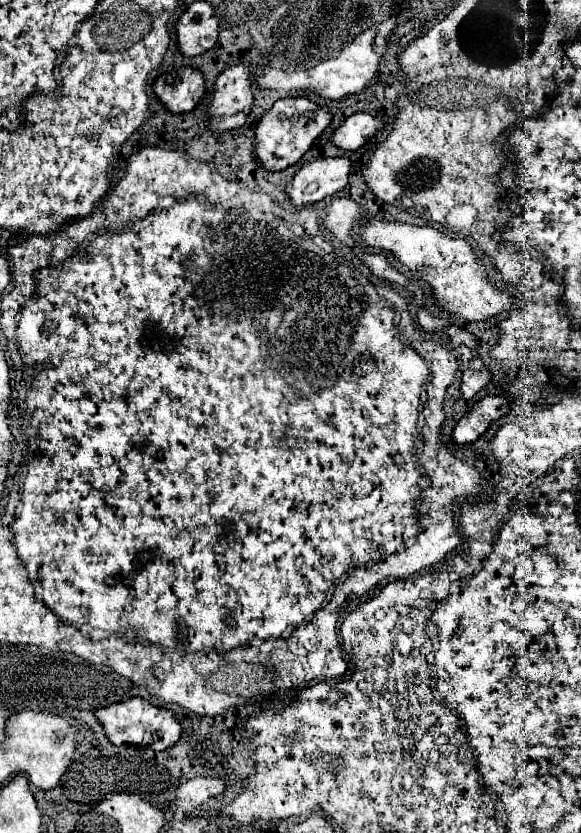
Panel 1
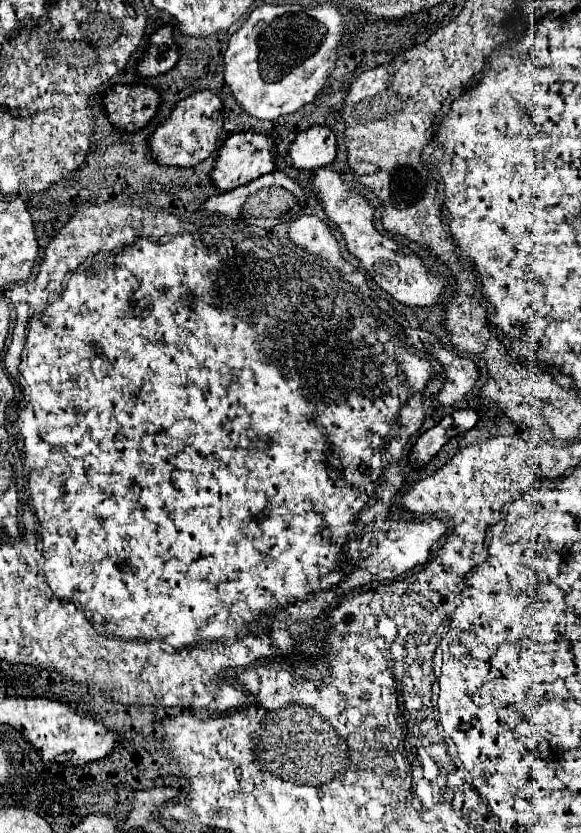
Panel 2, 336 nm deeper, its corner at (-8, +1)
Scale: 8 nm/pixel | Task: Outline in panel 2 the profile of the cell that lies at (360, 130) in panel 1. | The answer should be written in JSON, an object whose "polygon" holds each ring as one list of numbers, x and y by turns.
{"polygon":[[312,126,300,132,290,144,286,164,298,170,316,170,336,158,336,138,324,126]]}

